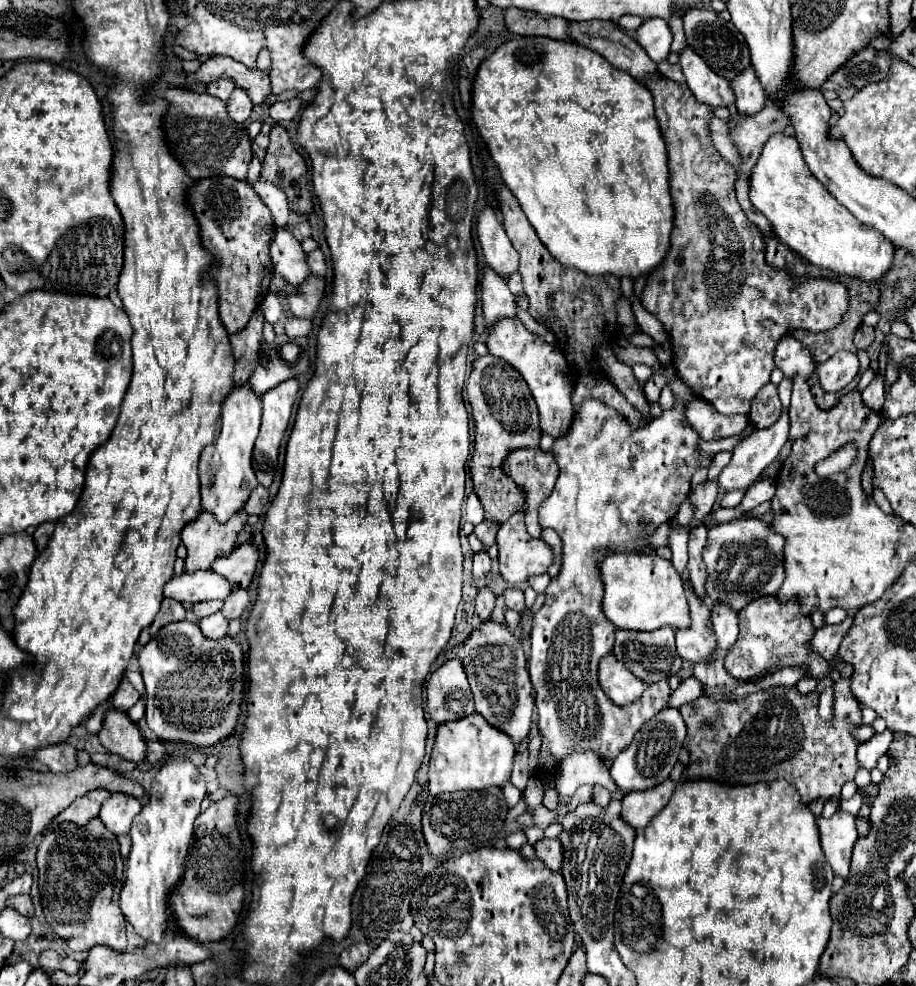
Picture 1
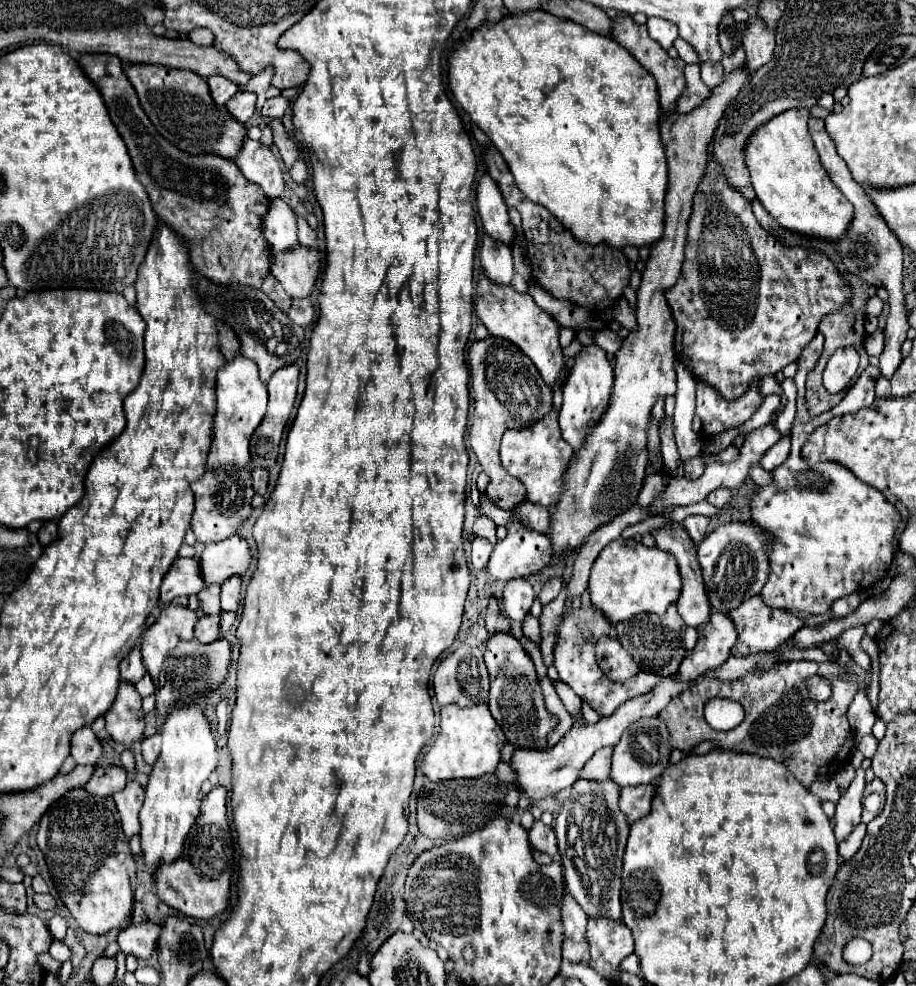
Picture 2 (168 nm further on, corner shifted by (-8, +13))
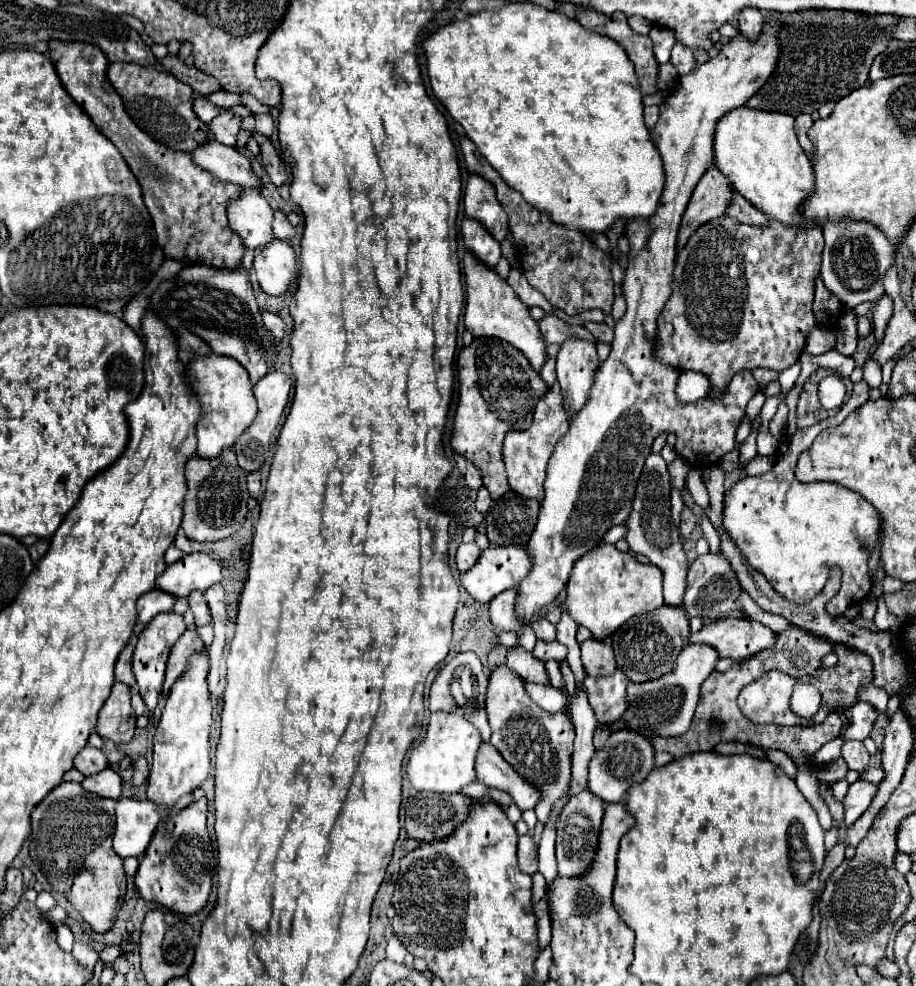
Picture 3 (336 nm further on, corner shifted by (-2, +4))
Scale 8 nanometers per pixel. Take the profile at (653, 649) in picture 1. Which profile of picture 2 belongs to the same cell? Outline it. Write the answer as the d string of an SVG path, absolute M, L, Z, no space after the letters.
M671 605L667 609L667 613L661 617L659 615L635 615L631 619L615 625L617 639L629 651L629 655L635 659L635 663L639 663L641 671L649 671L649 673L655 673L661 677L673 675L679 669L679 665L685 657L685 647L683 647L685 629L687 629L687 625L683 623L675 605Z

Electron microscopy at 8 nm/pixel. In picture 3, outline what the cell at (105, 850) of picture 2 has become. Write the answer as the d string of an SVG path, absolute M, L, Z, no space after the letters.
M61 782L33 810L31 820L33 820L33 830L29 836L29 846L31 846L33 862L39 864L39 870L45 874L53 890L65 896L79 910L79 914L91 924L95 932L101 934L107 932L115 922L115 912L119 906L117 900L123 898L123 890L127 886L123 860L111 848L111 836L115 828L115 800L93 796L85 792L83 786L77 782Z

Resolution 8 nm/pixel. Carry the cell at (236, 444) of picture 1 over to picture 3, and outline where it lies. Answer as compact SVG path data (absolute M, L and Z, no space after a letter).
M207 354L197 356L185 366L185 378L191 384L201 404L201 416L197 422L197 454L205 458L217 456L221 450L231 448L237 436L257 416L257 402L253 396L253 384L241 364L229 356Z

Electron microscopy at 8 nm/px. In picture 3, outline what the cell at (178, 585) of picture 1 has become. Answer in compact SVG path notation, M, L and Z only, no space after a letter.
M153 588L151 592L143 594L137 600L137 620L147 624L151 618L155 618L161 612L171 612L175 604L175 596L169 596L167 592L161 592Z

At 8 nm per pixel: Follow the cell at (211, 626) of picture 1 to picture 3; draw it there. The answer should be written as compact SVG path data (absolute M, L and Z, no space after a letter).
M187 630L171 648L171 654L169 654L169 660L167 660L167 670L165 670L165 682L163 682L163 690L161 690L161 696L169 696L171 692L171 686L175 684L175 680L181 676L181 672L185 670L185 662L187 658L201 650L203 648L203 642L199 640L199 636L195 634L195 630Z

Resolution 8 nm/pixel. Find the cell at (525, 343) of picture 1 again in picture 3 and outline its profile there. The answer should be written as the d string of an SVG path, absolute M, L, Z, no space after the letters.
M469 250L463 258L463 272L465 272L465 288L467 288L467 304L465 304L465 328L473 336L493 336L521 348L529 362L539 372L543 362L547 360L545 342L539 334L537 322L529 316L527 306L517 298L513 288L497 276L495 270L485 266L479 258L475 258Z

